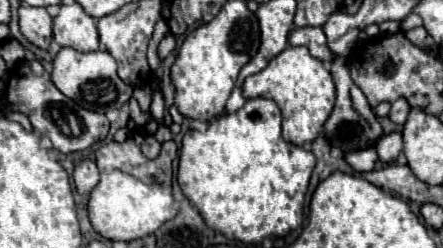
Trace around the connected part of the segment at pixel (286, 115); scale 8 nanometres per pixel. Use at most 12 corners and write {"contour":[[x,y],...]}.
{"contour":[[288,46],[244,80],[272,98],[284,140],[314,142],[336,88],[306,46]]}

